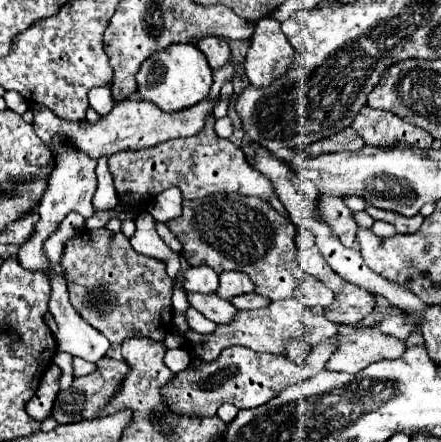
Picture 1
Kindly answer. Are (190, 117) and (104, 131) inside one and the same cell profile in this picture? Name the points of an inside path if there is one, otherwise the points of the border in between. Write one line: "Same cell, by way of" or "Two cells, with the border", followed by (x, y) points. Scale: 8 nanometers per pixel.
Same cell, by way of (122, 130)

